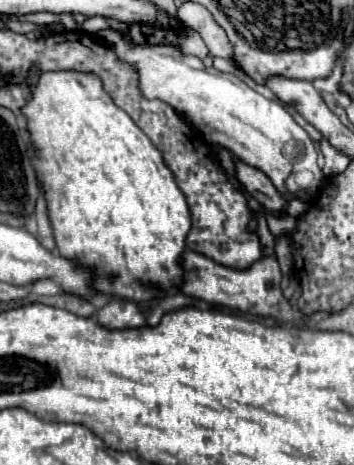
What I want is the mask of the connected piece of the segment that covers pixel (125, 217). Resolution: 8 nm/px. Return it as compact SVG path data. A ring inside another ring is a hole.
M47 71L47 73L41 73L35 89L31 91L31 97L21 107L21 113L27 119L27 131L31 135L29 155L31 155L31 163L35 167L37 179L39 179L43 191L45 191L47 213L49 213L49 221L51 221L51 227L53 227L53 237L55 237L55 243L57 243L57 251L65 257L77 259L81 265L93 267L97 271L97 291L107 293L107 295L117 295L117 297L123 297L123 299L133 299L137 303L147 303L151 297L157 295L157 291L149 287L151 283L161 285L161 289L165 289L165 291L175 289L181 281L181 263L179 261L181 261L181 253L185 249L185 237L191 229L189 207L185 203L185 197L183 197L181 189L175 183L175 177L173 177L171 169L165 165L161 151L133 123L133 119L113 103L109 93L105 93L101 79L93 73L81 73L81 71ZM105 275L117 275L117 279L113 279L113 283L109 283L109 279L105 279Z

